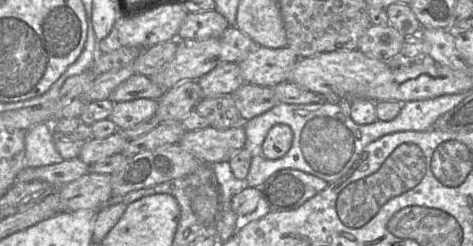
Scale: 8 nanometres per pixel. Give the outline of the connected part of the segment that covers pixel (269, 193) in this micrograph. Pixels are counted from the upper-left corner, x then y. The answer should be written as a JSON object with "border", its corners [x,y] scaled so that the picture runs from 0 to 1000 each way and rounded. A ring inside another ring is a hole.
{"border":[[[594,687],[548,768],[571,862],[628,846],[693,756],[693,740],[628,687]]]}

